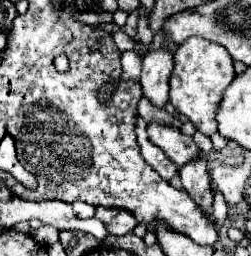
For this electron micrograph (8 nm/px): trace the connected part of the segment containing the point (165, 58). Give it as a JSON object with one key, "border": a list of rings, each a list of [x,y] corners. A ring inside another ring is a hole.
{"border":[[[159,49],[159,51],[149,51],[143,57],[143,69],[141,69],[141,91],[143,95],[159,109],[165,109],[167,101],[169,101],[169,89],[167,89],[167,81],[171,75],[171,51]]]}

